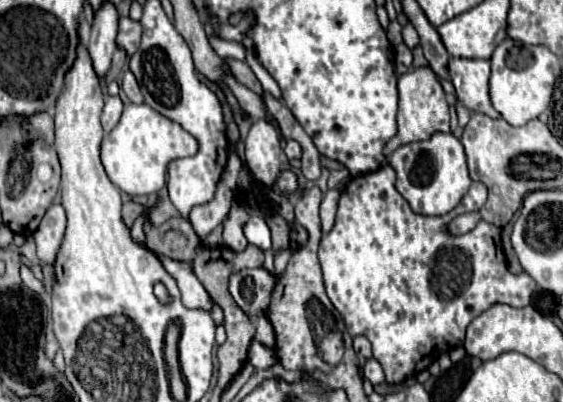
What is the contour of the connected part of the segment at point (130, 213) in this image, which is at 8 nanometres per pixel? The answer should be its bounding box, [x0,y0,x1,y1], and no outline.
[122,201,144,227]

